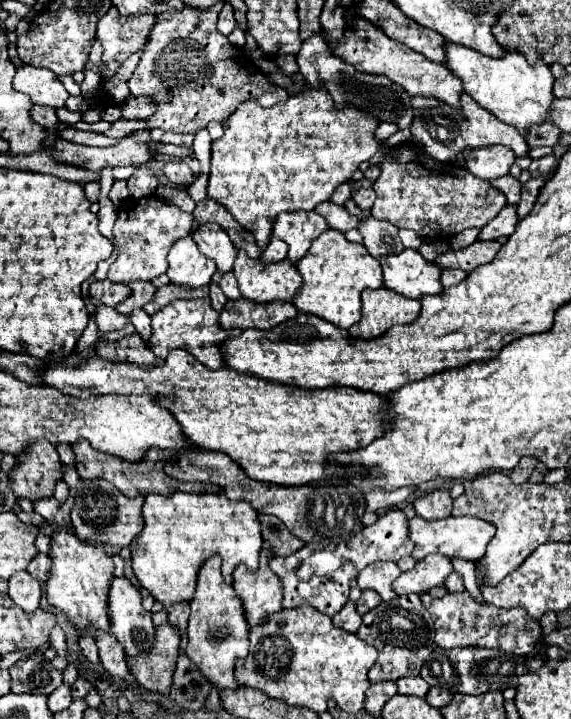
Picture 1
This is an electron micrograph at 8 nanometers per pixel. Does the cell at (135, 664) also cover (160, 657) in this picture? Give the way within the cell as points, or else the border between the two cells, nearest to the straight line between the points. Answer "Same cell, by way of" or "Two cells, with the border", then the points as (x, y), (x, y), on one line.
Same cell, by way of (147, 666)

